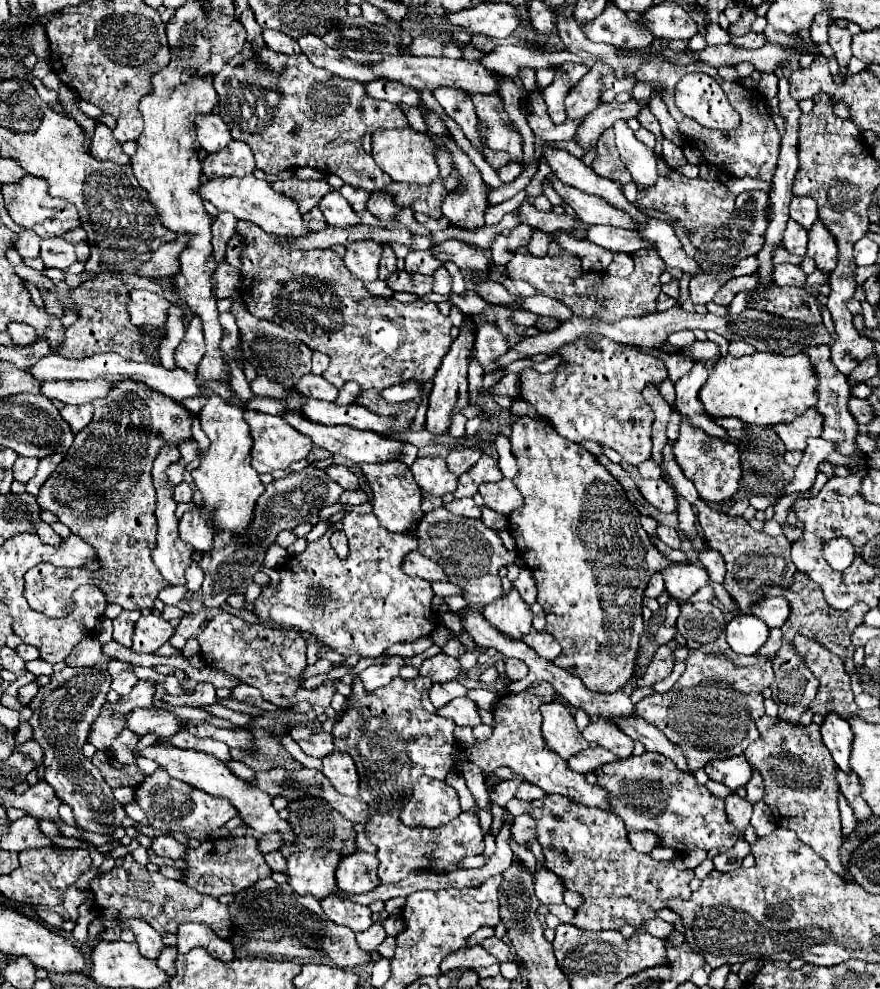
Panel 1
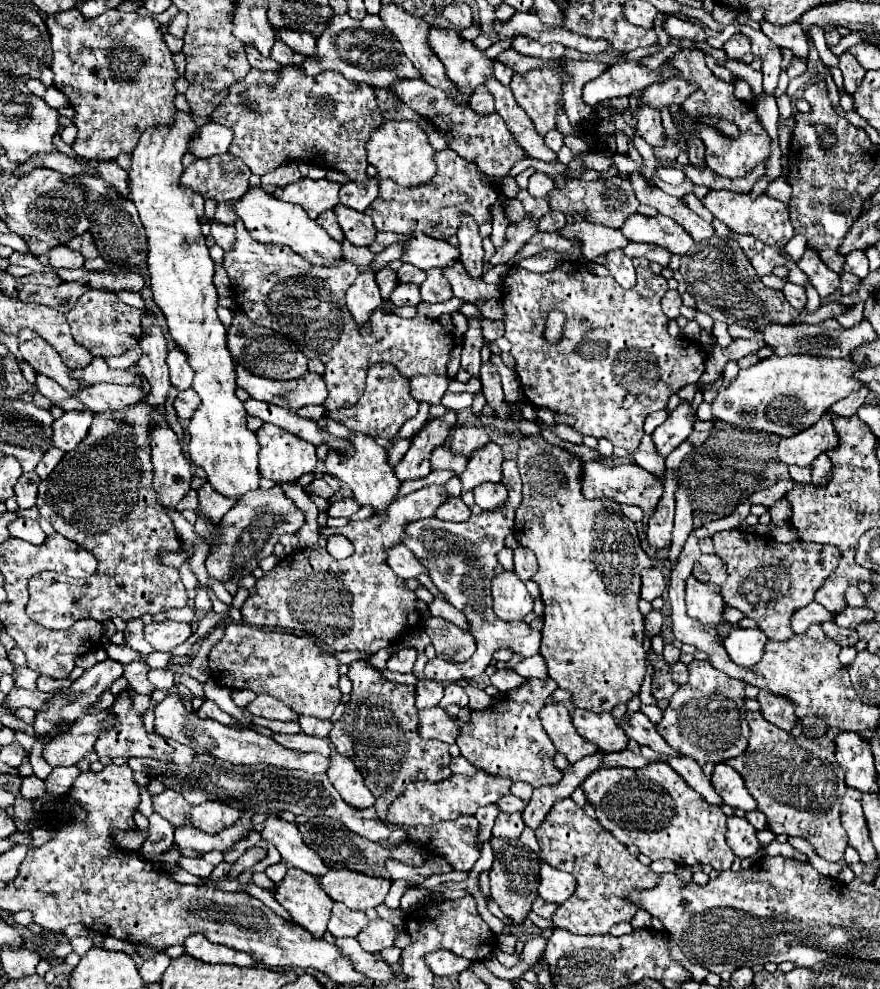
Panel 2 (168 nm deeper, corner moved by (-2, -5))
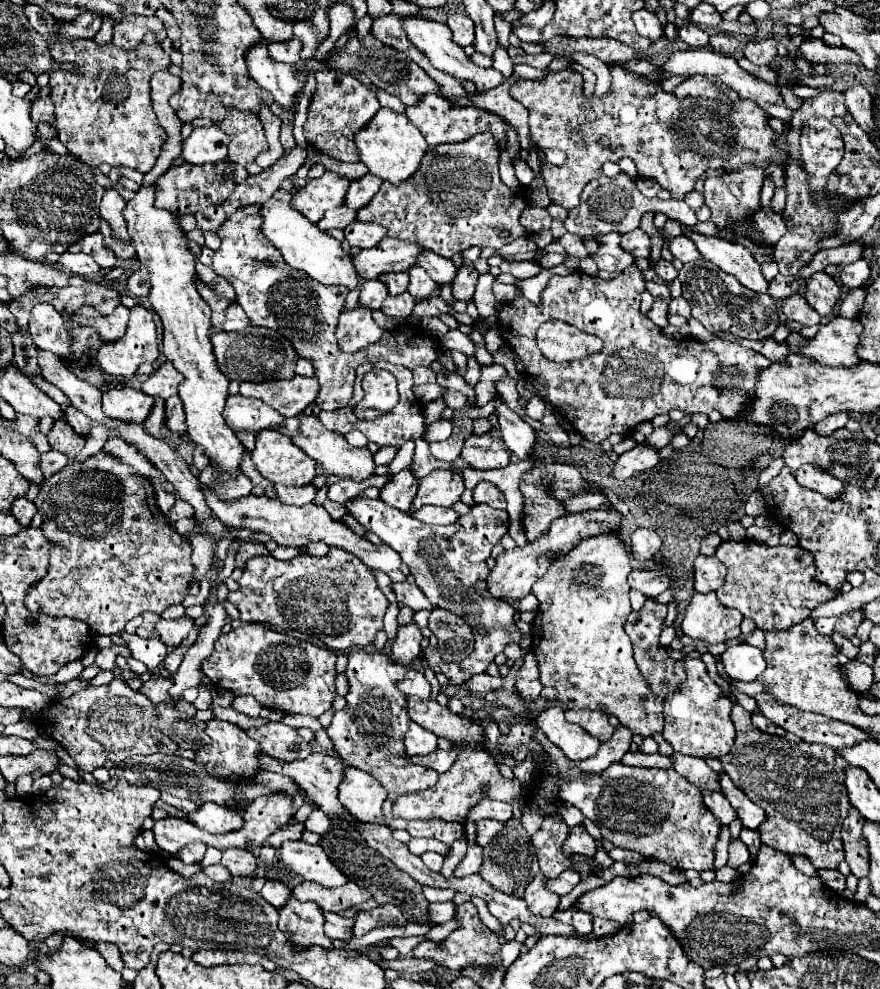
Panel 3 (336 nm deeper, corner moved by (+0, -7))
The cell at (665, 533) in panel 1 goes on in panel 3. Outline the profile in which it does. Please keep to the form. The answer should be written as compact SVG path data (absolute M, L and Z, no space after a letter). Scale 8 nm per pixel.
M636 528L630 536L630 550L636 560L652 558L660 550L660 546L662 546L662 540L654 530Z

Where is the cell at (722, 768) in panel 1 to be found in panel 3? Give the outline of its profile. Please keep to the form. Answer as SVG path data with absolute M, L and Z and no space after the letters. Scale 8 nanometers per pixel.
M720 772L720 788L722 788L724 796L728 798L728 802L732 804L732 808L736 810L738 818L742 820L742 824L746 828L756 830L760 826L760 822L766 818L764 810L760 810L760 806L756 806L750 798L744 798L742 790L736 790L734 782L724 772Z

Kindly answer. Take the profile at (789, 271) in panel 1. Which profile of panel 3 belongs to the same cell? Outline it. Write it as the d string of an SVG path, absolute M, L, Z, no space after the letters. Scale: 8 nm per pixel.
M794 292L794 294L790 294L788 298L782 300L782 312L788 320L796 320L804 326L814 326L814 324L822 322L820 314L798 292Z

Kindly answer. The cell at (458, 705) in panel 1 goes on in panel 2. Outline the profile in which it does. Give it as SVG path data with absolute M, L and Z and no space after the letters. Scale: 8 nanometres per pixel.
M426 708L418 714L418 734L424 740L442 740L446 744L454 744L458 736L458 726L454 718L450 718L442 708Z

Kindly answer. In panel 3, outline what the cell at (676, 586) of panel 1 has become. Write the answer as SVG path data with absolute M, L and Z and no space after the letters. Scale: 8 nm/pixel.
M694 590L684 612L682 632L690 638L720 644L740 636L742 618L744 616L738 610L720 604L714 592L700 594Z

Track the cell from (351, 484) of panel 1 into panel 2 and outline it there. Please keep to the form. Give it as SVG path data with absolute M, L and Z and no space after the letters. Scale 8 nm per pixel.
M316 478L316 480L312 480L308 486L304 486L304 492L306 492L306 494L320 496L320 498L324 498L324 500L328 500L328 498L334 494L334 490L330 490L330 486L328 486L322 478Z

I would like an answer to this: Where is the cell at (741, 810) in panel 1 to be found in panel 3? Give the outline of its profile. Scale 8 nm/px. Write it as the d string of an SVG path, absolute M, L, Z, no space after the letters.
M734 838L730 842L730 858L728 858L728 864L732 868L738 868L742 862L748 862L748 860L750 860L748 846L744 842L740 842L740 838Z

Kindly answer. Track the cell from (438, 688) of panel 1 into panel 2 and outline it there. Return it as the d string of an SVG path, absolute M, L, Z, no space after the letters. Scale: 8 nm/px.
M418 678L418 682L414 684L414 698L416 698L416 706L418 708L432 708L440 702L444 694L444 686L442 684L434 684L434 680L426 680L426 678Z

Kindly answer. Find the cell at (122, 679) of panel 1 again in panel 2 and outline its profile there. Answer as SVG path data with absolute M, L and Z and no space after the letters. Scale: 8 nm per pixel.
M134 660L130 664L124 664L124 678L128 680L128 686L138 694L152 694L156 688L148 680L148 664Z

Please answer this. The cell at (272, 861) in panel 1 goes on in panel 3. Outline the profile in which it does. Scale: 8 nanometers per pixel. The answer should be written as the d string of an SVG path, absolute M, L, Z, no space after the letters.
M266 880L266 884L264 884L264 888L262 888L260 894L274 908L282 908L284 900L288 900L288 896L290 896L290 888L288 888L288 884L284 884L280 880Z

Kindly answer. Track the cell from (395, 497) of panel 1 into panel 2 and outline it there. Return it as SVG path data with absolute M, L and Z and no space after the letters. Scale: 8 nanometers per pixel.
M352 434L350 436L350 444L354 448L352 454L344 454L344 452L334 452L334 448L328 450L326 454L326 470L330 476L342 480L346 486L352 488L354 492L354 500L360 504L360 506L366 506L370 504L374 508L374 512L384 512L388 508L390 502L396 500L396 494L398 494L398 488L400 488L400 482L394 474L394 468L390 468L386 464L386 448L378 446L370 436L364 436L364 434Z

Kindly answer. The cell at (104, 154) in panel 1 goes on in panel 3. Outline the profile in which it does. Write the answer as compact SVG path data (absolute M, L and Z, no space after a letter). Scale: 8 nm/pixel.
M106 188L104 198L100 202L100 216L104 220L108 220L108 224L112 226L114 238L130 240L130 236L126 232L126 218L122 216L122 210L124 210L124 198L118 194L118 190Z

